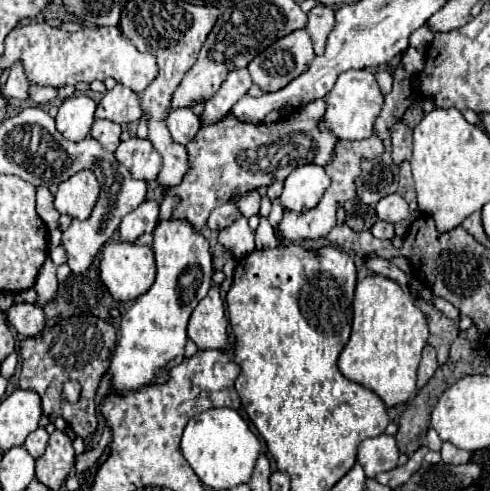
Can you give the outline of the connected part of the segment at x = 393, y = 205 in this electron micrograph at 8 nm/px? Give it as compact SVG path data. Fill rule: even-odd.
M390 194L382 198L376 206L376 214L380 220L390 224L396 224L400 220L412 220L412 212L400 194Z

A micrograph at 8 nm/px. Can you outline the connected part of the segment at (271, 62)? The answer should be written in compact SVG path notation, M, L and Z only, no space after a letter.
M294 30L260 52L250 64L250 76L262 92L278 92L308 70L314 60L312 42L306 30Z

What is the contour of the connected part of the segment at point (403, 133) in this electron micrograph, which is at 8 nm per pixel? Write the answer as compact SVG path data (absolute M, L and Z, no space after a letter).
M400 120L392 126L392 156L394 156L394 162L400 164L402 160L408 160L410 154L412 154L412 128Z

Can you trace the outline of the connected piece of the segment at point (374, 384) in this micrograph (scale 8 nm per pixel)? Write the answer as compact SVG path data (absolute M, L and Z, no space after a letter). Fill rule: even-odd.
M376 274L356 284L352 308L352 334L338 358L340 372L348 380L376 392L386 406L406 402L416 392L416 370L430 336L426 316L414 306L410 292L404 292L394 280Z

